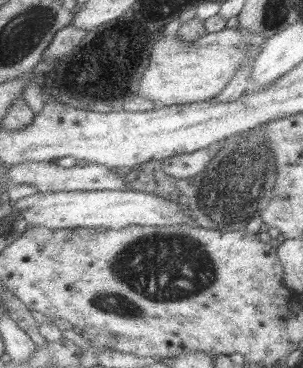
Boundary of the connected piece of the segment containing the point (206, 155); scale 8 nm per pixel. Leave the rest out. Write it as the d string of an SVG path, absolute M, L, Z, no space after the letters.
M224 141L217 142L193 153L175 154L162 161L163 169L167 169L165 173L169 173L173 177L195 177L209 165L209 161L219 153L223 144Z

